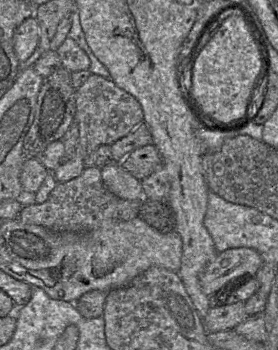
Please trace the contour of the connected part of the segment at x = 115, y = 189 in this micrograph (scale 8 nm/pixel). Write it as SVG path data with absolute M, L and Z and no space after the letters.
M110 162L101 169L105 187L115 196L125 200L147 200L141 181L132 176L120 163Z

